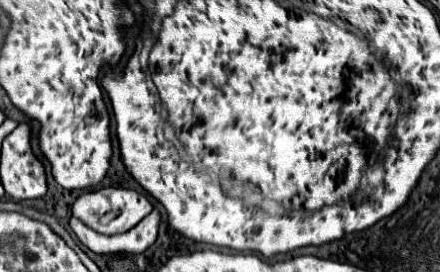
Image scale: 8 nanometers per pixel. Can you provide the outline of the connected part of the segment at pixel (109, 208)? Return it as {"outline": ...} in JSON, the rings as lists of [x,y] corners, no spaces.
{"outline":[[[103,187],[95,191],[85,191],[73,203],[73,215],[101,235],[119,235],[133,229],[145,215],[151,213],[151,209],[153,205],[145,195],[133,189],[119,189],[119,187]]]}

